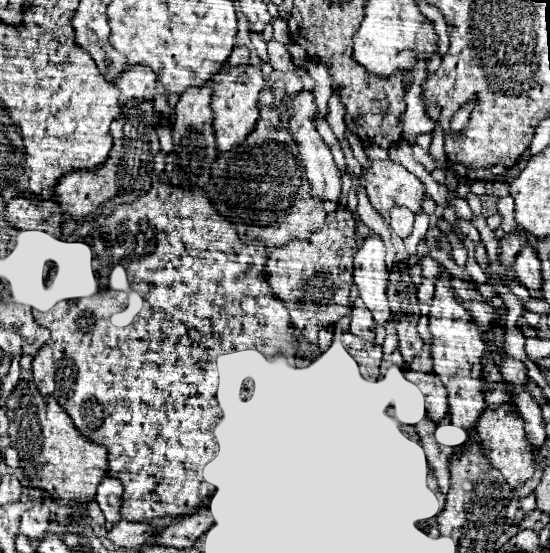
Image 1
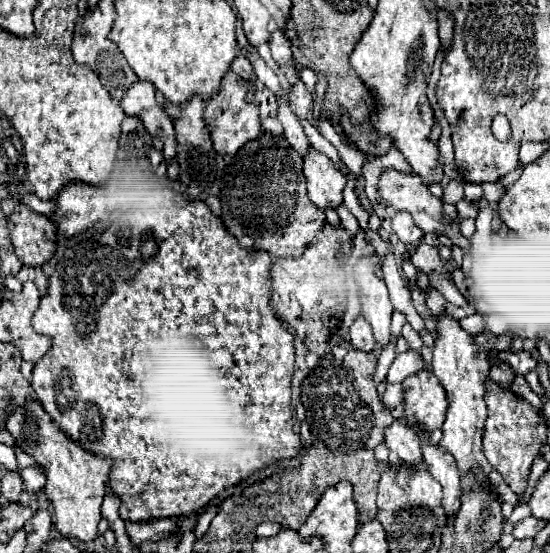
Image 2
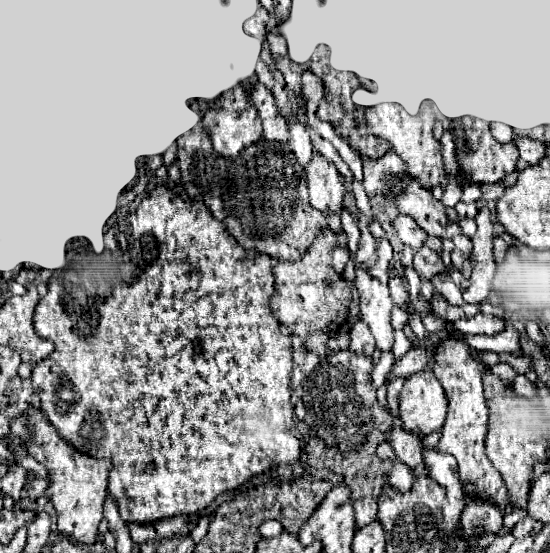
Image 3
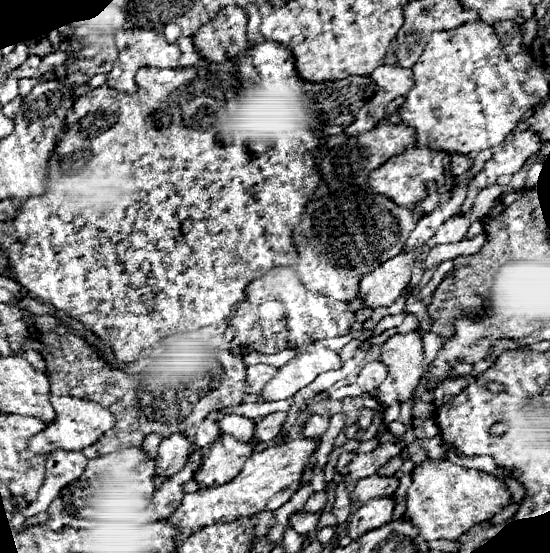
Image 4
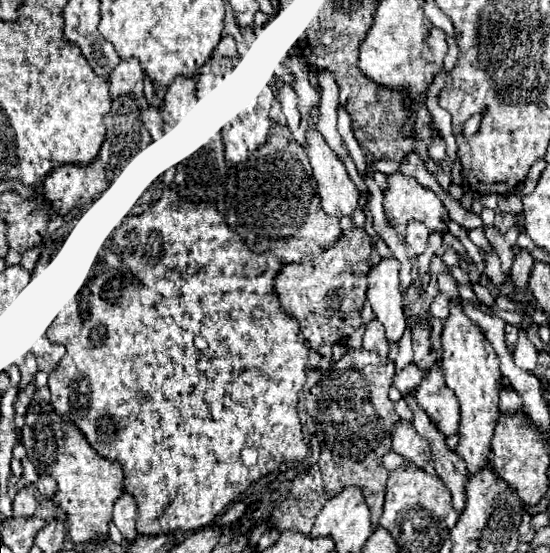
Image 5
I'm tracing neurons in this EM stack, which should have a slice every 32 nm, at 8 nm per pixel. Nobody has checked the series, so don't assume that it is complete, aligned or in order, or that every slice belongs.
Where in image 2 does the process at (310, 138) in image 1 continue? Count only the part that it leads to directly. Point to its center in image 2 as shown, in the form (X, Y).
(325, 185)

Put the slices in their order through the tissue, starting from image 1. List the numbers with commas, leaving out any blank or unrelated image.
1, 5, 4, 2, 3

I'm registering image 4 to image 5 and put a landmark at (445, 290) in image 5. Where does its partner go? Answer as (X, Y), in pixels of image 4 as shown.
(334, 422)

